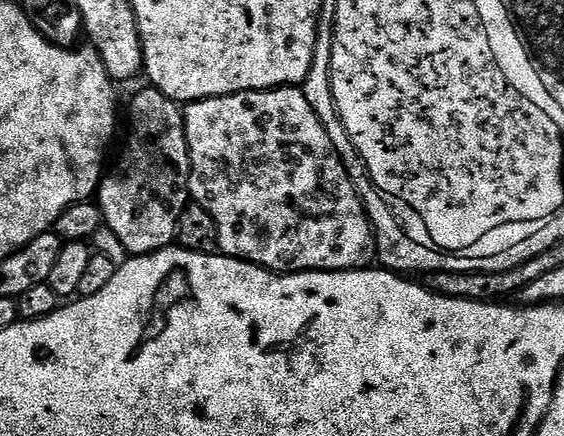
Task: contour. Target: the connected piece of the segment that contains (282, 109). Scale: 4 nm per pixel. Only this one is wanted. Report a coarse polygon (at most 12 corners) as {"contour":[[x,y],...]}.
{"contour":[[300,87],[184,105],[220,255],[374,263],[375,229]]}

